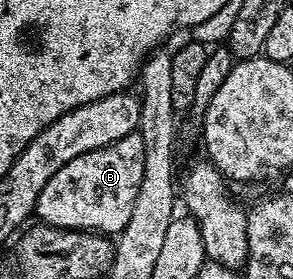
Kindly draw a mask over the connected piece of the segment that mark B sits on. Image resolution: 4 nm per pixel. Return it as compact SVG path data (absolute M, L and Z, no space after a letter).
M138 133L122 137L122 141L114 141L102 149L82 153L82 157L74 157L74 161L62 165L62 169L46 181L42 193L38 193L35 218L40 218L37 220L41 224L67 231L94 231L109 237L119 236L126 221L130 221L130 209L134 209L138 185L142 185L145 161L146 145Z

